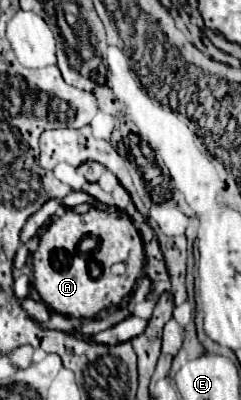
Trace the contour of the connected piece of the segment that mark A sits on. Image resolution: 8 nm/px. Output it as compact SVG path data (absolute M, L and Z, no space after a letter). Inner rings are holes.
M91 207L79 215L67 209L51 221L39 239L39 247L33 253L33 285L53 311L77 319L91 319L101 309L119 305L133 291L143 271L143 261L141 235L125 211ZM115 263L125 265L123 275L111 271Z

